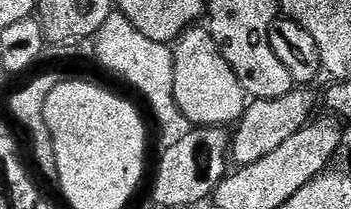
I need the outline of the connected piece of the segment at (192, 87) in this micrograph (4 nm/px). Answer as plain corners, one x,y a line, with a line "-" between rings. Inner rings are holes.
196,24
187,27
185,33
173,45
173,96
181,114
195,127
235,125
242,118
250,97
228,64
215,38
207,27

